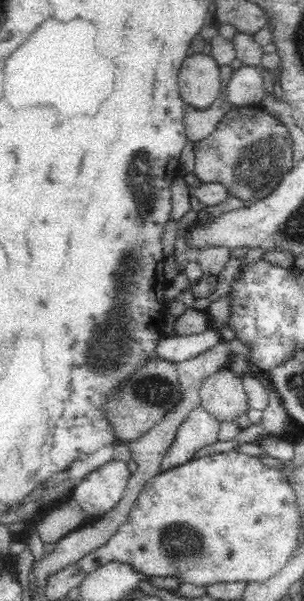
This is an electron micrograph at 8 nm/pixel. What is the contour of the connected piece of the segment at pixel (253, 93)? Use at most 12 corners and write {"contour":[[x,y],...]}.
{"contour":[[260,68],[233,70],[223,92],[231,105],[260,105],[265,95]]}

